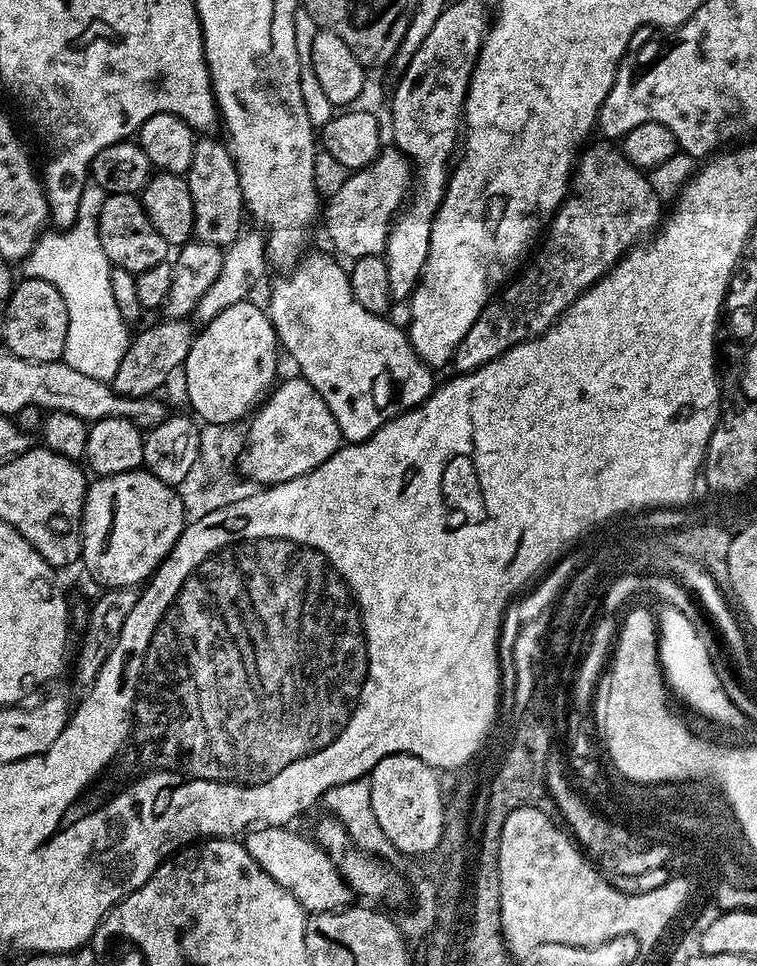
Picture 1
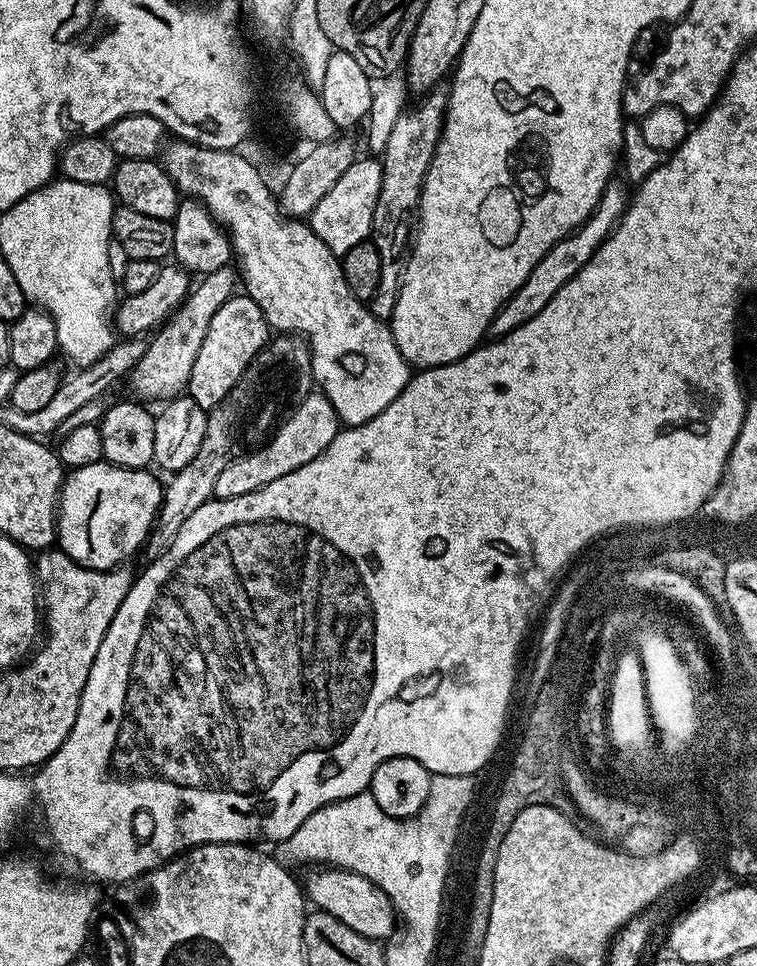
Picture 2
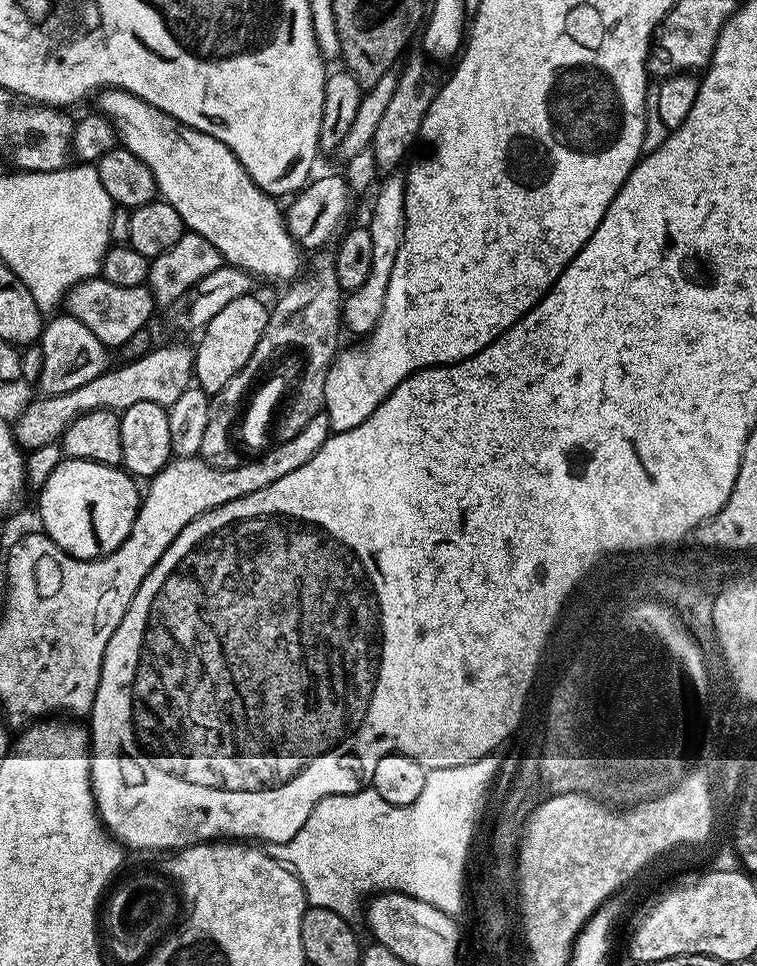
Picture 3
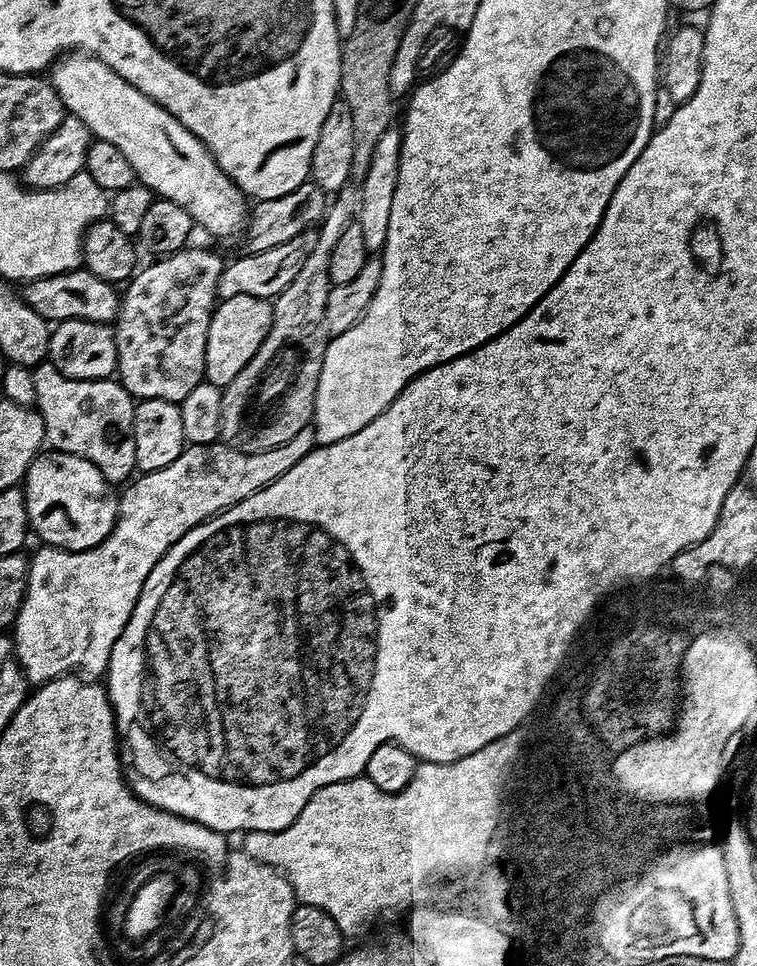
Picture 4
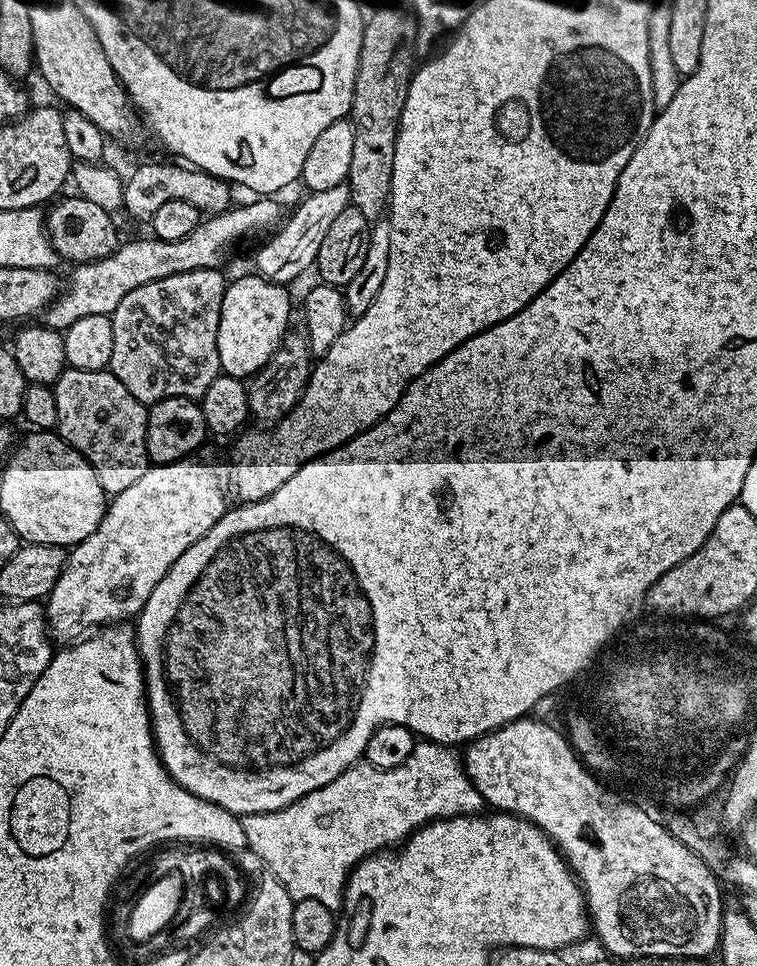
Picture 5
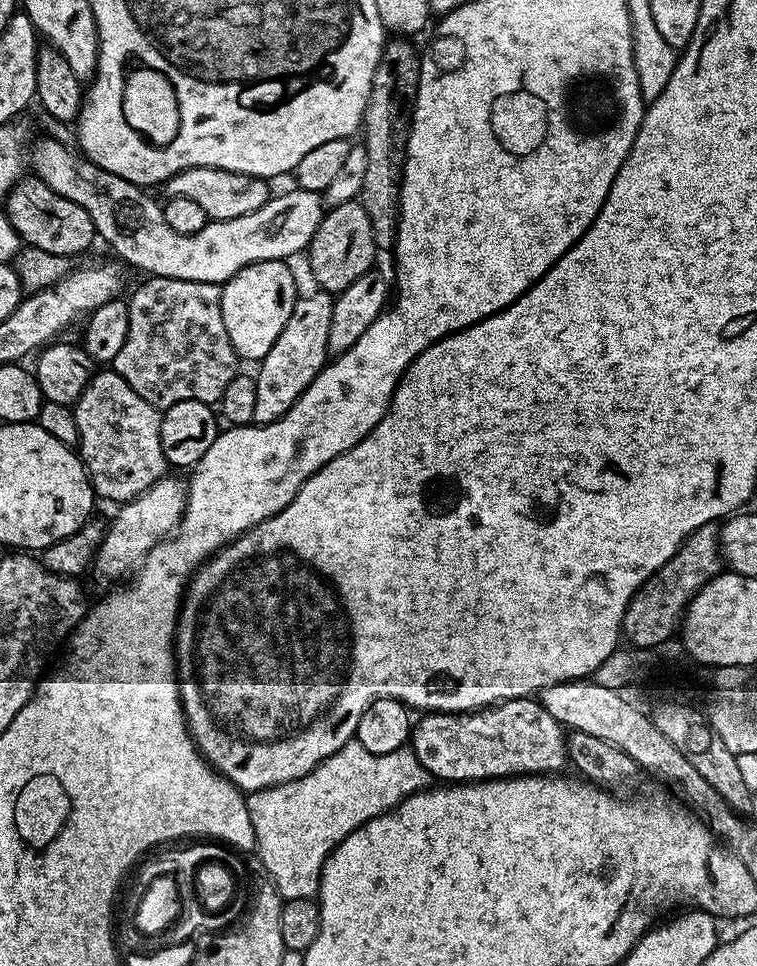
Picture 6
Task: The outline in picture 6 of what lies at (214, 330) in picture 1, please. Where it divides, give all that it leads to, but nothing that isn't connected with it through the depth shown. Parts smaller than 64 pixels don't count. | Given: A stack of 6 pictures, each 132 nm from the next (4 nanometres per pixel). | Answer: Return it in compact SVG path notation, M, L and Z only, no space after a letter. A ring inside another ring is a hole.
M259 260L242 270L223 284L220 289L222 298L222 322L226 322L226 334L230 334L230 346L234 346L241 361L259 362L278 342L290 310L294 310L298 293L294 286L294 274L290 274L287 263L282 260Z

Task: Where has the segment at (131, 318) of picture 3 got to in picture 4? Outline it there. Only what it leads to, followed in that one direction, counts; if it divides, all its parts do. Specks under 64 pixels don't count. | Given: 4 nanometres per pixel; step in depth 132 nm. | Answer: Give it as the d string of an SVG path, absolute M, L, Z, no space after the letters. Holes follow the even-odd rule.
M81 266L70 272L43 276L37 280L29 280L23 285L22 298L34 311L49 322L62 320L89 320L95 324L111 325L120 313L119 291L115 292L109 281L98 278L93 272Z

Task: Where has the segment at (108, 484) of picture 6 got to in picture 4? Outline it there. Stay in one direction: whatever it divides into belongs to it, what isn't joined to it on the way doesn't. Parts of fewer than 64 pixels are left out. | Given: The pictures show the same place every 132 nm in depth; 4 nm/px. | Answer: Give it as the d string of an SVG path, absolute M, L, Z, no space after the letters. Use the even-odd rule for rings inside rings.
M51 362L36 365L32 377L36 391L34 407L44 423L47 447L53 452L86 458L108 479L109 484L123 485L137 471L134 458L137 401L121 386L119 379L69 380Z

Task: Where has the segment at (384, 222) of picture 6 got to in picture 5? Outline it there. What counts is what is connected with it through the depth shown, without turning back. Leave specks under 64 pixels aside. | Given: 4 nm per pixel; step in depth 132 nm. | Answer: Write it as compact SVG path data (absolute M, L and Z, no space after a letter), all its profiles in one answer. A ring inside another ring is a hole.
M380 8L364 22L358 74L354 82L350 119L356 125L350 174L346 181L351 207L362 210L370 222L389 211L392 175L400 115L406 106L408 83L412 80L412 44L417 43L417 21L396 8Z

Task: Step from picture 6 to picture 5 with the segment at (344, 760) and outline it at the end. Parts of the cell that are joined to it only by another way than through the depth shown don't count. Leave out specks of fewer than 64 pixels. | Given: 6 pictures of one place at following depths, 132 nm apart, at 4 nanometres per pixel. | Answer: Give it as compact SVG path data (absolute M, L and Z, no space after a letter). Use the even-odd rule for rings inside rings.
M421 739L414 746L412 756L406 758L406 762L402 762L402 766L394 766L393 768L375 768L374 765L367 762L357 762L352 767L346 769L342 774L338 774L338 778L334 778L334 782L326 782L326 786L322 786L318 790L314 790L310 794L306 794L302 798L298 798L294 802L290 802L290 806L286 806L282 810L274 810L273 812L263 812L262 814L250 814L249 816L240 817L240 825L246 834L247 851L252 852L258 859L264 863L265 869L274 874L274 878L286 890L286 894L290 894L293 902L305 900L306 898L314 898L314 902L322 902L322 906L326 906L330 911L339 913L344 903L344 886L348 882L348 875L352 869L369 854L375 854L381 850L387 849L389 846L396 846L405 838L412 835L416 829L433 820L447 820L449 816L467 816L476 814L485 807L484 800L478 794L476 787L470 782L470 778L464 773L464 766L459 755L456 756L451 747L443 744L435 744L432 740Z

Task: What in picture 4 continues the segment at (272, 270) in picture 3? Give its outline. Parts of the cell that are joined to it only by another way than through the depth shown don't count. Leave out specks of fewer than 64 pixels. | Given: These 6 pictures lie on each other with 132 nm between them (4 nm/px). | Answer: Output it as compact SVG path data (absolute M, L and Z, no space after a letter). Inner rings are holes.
M72 50L61 55L50 73L50 79L58 98L64 103L67 115L82 118L92 131L96 140L110 142L110 146L118 146L122 154L126 154L130 166L134 170L137 181L144 184L159 199L178 202L182 210L192 216L193 225L205 228L212 236L241 235L250 211L249 201L230 177L216 164L215 156L211 156L205 144L194 135L178 118L174 118L156 100L150 99L142 90L138 90L126 78L122 78L106 62L84 50Z

